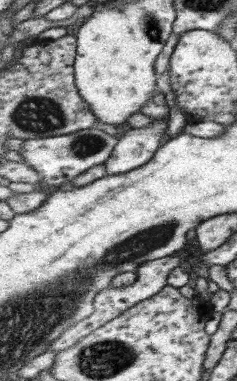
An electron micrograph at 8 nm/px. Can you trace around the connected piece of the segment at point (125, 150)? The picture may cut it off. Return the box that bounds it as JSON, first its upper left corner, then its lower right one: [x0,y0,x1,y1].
[104,117,168,174]

